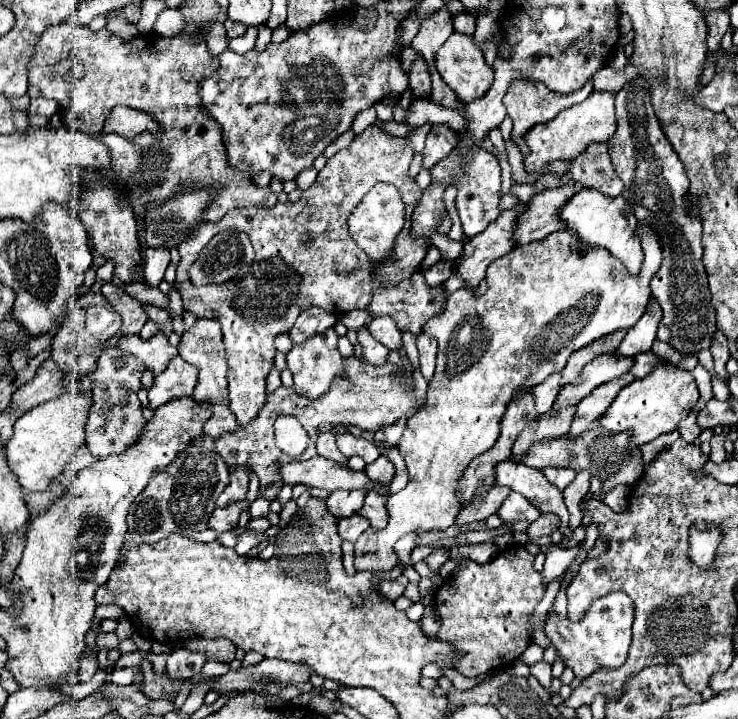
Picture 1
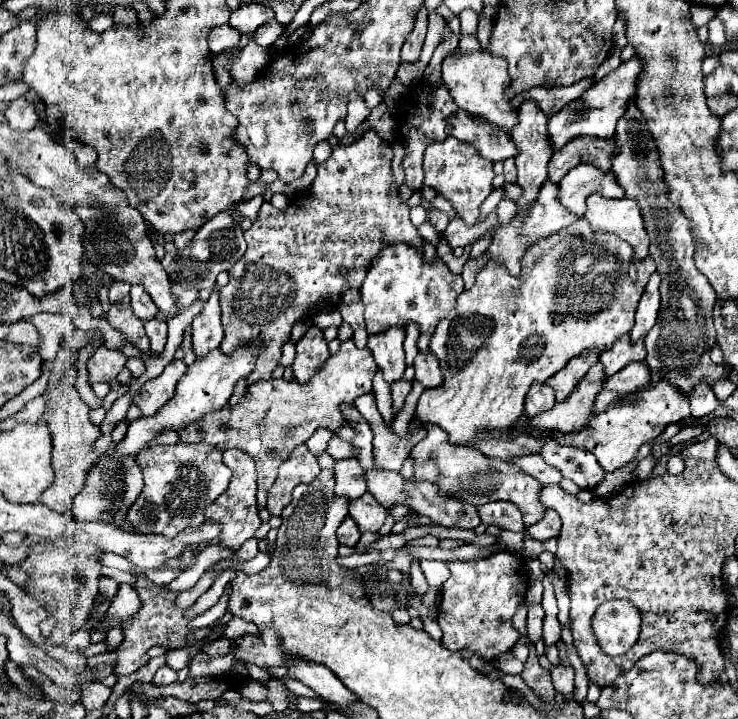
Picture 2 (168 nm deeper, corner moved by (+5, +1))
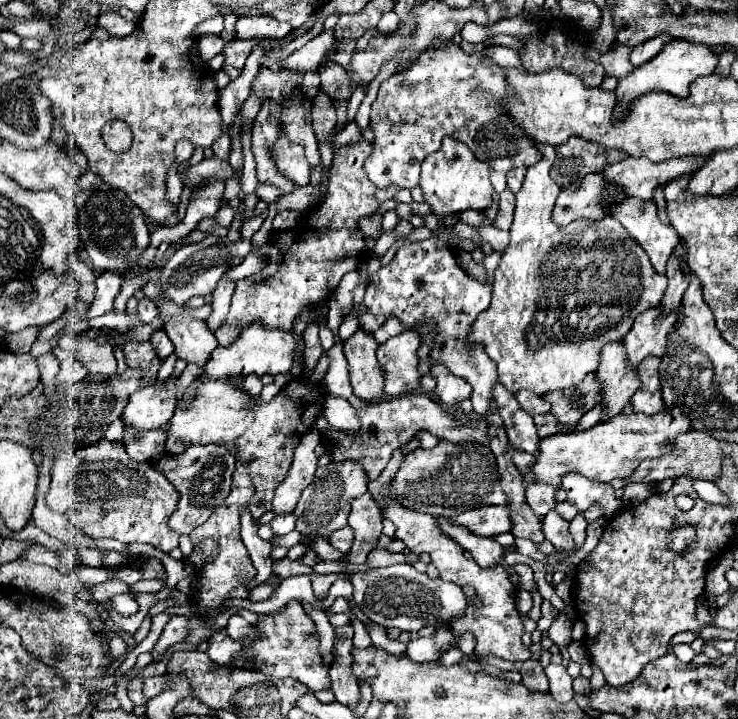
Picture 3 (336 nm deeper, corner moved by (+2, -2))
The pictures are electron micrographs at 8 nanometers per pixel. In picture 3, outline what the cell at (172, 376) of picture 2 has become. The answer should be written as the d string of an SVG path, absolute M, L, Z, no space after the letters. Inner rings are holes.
M169 378L161 386L151 384L149 388L137 390L123 412L123 422L131 426L135 434L163 428L169 424L175 406L177 406L175 380Z

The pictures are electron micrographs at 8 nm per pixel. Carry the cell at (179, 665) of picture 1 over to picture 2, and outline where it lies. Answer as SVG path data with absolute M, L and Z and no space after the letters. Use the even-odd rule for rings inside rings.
M164 665L164 667L160 667L160 669L156 671L152 683L154 683L154 685L170 685L170 683L174 683L176 679L178 679L178 671L174 671L174 669L170 669L168 665Z

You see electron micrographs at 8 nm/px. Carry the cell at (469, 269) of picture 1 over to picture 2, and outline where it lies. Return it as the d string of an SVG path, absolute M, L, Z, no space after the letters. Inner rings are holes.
M546 181L540 187L538 197L534 199L534 203L530 205L530 209L518 209L518 213L512 217L510 223L500 223L494 233L492 233L492 241L488 245L488 249L482 253L486 257L486 261L498 261L500 265L504 265L508 269L508 273L518 275L520 273L520 261L522 255L526 253L526 249L534 243L538 243L540 239L544 239L546 235L552 235L556 231L560 231L562 227L568 227L570 223L574 223L578 217L570 217L570 213L566 213L566 209L562 209L562 205L558 205L558 189L552 181Z

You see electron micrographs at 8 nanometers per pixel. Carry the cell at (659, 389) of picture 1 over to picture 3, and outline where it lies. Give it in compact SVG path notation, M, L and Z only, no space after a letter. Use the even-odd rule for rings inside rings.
M673 408L673 412L659 412L655 416L645 416L645 414L617 414L615 418L611 418L609 422L603 422L583 430L583 432L569 432L569 434L553 434L547 436L539 442L539 454L535 456L535 464L531 466L531 472L535 474L535 482L537 484L551 484L557 490L561 490L561 478L569 472L577 472L589 480L597 480L597 482L611 482L615 478L629 478L635 472L635 466L645 460L645 458L655 458L655 456L663 456L671 452L671 446L677 438L677 434L689 432L689 420L685 420L685 416L681 416L681 412L677 412Z

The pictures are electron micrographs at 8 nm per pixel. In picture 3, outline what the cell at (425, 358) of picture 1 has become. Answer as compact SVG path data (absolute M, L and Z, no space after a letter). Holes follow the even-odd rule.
M433 366L431 368L431 374L437 378L437 388L435 388L435 394L437 398L445 404L445 406L455 406L467 398L471 398L471 386L459 378L459 376L453 376L445 366Z

